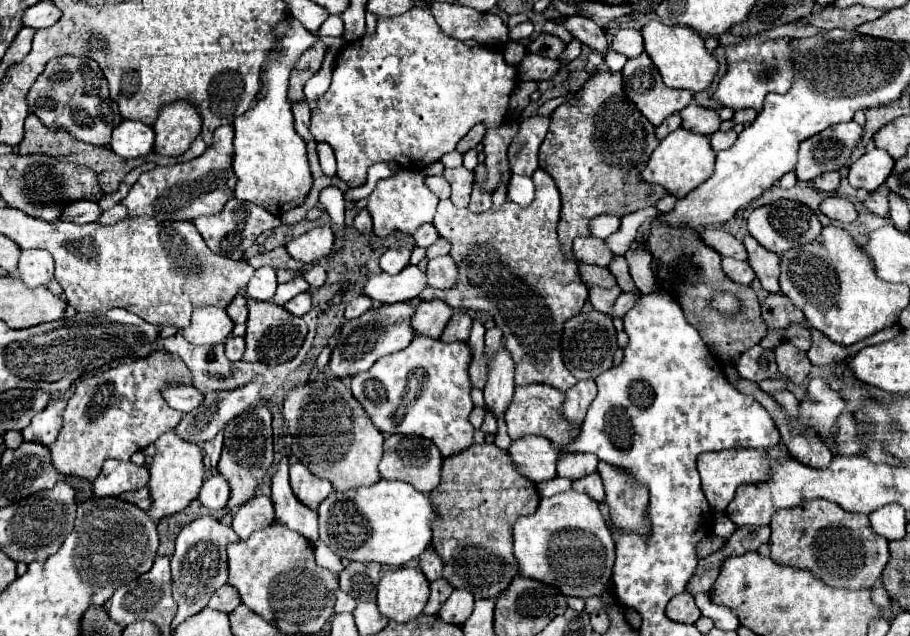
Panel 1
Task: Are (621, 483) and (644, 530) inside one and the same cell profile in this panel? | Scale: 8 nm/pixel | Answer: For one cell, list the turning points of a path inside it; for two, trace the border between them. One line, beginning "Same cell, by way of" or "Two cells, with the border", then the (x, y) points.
Same cell, by way of (612, 501)

